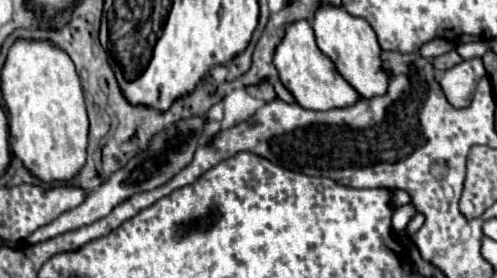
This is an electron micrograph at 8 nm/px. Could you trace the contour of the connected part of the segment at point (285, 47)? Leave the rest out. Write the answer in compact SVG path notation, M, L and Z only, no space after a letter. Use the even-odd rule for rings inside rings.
M307 19L293 21L285 27L285 33L273 53L273 65L277 67L281 83L295 95L295 101L305 109L325 111L333 107L349 107L359 99L357 91L339 75L333 61L317 47L315 33Z

